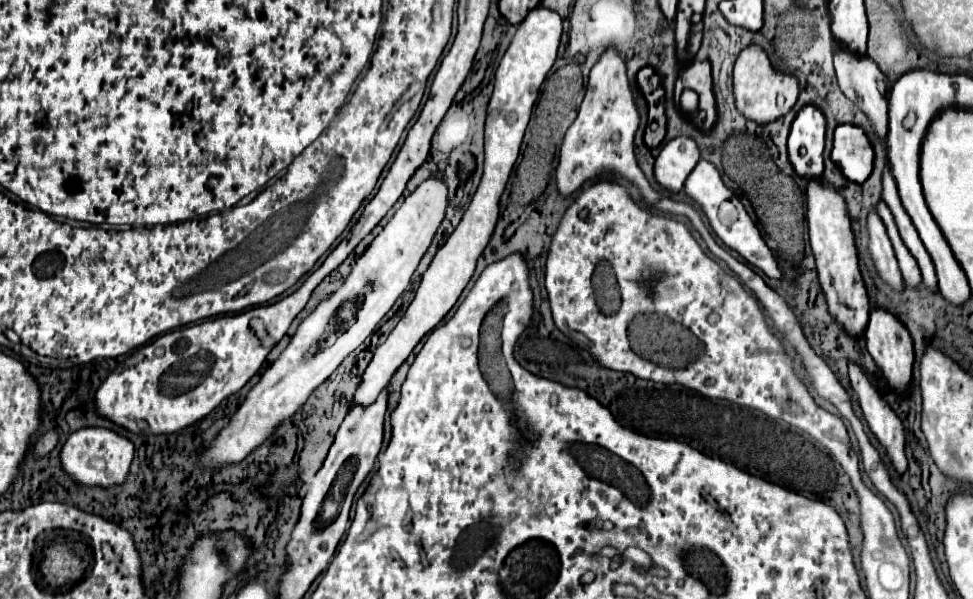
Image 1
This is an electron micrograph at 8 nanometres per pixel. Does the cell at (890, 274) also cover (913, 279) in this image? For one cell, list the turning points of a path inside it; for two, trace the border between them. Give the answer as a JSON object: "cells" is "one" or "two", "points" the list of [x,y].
{"cells":"two","points":[[900,268],[906,286]]}

